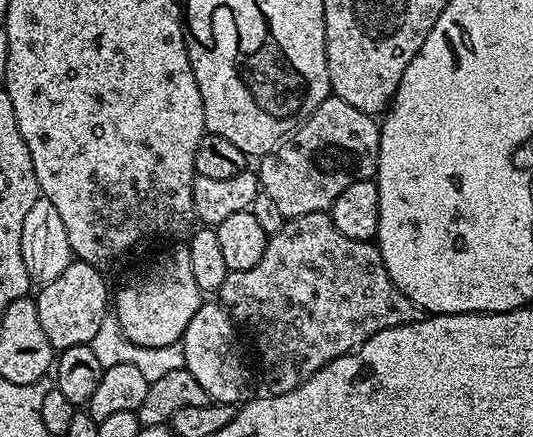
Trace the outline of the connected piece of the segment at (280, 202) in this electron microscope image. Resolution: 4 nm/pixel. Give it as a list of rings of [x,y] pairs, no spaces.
[[[330,94],[306,118],[288,139],[272,152],[259,157],[260,187],[285,218],[328,212],[334,198],[355,180],[371,180],[376,175],[380,149],[380,124],[376,116],[354,110],[350,102],[342,102]]]

